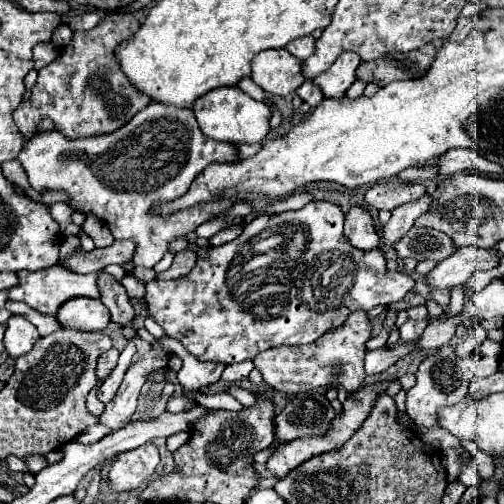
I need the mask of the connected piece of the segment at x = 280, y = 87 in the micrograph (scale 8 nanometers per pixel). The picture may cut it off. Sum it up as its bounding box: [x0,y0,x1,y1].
[250,48,302,96]

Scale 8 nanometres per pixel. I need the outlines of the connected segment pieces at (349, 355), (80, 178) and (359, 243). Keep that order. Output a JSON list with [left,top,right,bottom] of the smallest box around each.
[[254,310,372,396],[18,102,240,268],[344,206,378,250]]

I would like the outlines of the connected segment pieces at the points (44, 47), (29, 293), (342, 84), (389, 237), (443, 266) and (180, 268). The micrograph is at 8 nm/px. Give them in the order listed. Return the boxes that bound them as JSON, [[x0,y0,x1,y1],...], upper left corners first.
[[34,42,60,70],[10,264,100,314],[314,52,360,98],[384,192,432,246],[424,246,500,288],[158,250,196,280]]

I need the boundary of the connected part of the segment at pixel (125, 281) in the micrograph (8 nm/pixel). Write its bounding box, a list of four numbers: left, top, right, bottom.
[120,274,146,300]

